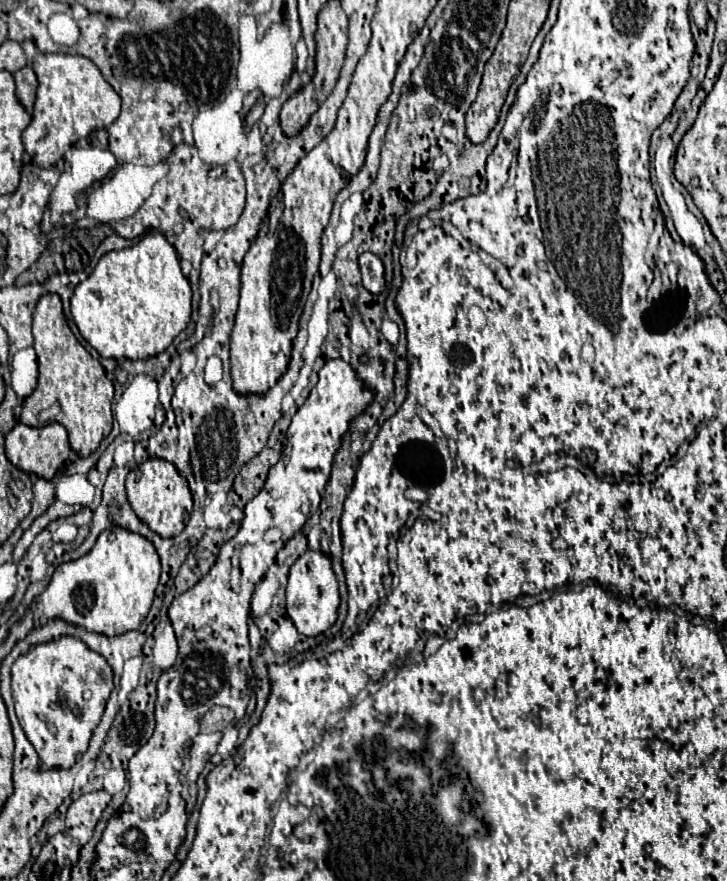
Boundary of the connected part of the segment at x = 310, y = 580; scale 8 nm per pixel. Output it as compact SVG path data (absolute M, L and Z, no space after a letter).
M304 552L292 566L286 584L286 612L300 634L316 636L328 630L338 616L338 582L332 572L330 560L322 552Z

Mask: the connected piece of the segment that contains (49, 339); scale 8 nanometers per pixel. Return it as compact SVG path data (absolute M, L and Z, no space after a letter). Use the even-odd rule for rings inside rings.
M44 294L36 302L32 314L32 334L34 350L38 356L38 386L28 398L24 398L20 422L34 428L40 426L38 414L50 408L54 402L58 402L60 414L56 416L56 422L60 422L68 430L72 450L80 456L88 456L98 448L100 440L108 436L108 432L112 430L112 380L106 378L102 364L96 358L92 358L90 352L72 334L70 326L66 324L58 294Z

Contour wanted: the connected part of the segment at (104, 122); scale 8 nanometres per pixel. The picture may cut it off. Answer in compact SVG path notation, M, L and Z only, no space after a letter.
M42 54L30 62L38 78L34 112L28 128L22 132L22 142L32 162L50 168L62 160L68 146L88 136L94 130L108 128L120 114L120 96L104 80L102 72L80 54Z

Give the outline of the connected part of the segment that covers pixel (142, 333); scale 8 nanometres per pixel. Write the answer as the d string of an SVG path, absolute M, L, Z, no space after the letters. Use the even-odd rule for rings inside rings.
M160 232L142 236L134 246L124 250L106 252L96 264L94 272L74 288L70 298L72 318L84 336L84 340L98 350L102 358L146 358L164 352L172 340L190 322L190 300L192 290L186 276L180 270L180 260L172 244Z

